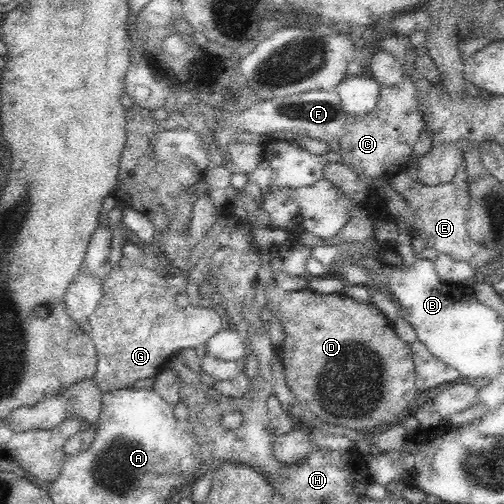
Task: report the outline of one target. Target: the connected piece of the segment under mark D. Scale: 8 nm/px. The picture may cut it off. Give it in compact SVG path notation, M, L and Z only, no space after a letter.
M272 284L266 290L266 293L268 293L268 301L270 301L270 313L274 314L280 320L284 328L284 333L286 333L286 339L278 350L279 358L285 370L285 381L295 396L294 400L298 400L302 407L305 407L314 415L314 418L318 417L322 422L329 423L330 425L342 425L352 428L352 430L356 430L358 433L364 435L383 431L392 425L404 424L406 418L403 413L411 406L418 392L415 387L416 371L414 361L412 360L412 352L408 344L396 335L392 323L386 319L386 316L370 300L367 302L358 302L354 298L350 298L350 296L343 295L342 293L317 294L309 288L287 292L279 288L276 284Z

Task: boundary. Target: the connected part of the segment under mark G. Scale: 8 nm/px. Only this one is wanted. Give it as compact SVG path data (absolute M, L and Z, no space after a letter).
M122 256L117 264L112 264L112 271L103 282L100 303L86 320L92 327L90 336L97 352L97 369L92 379L103 394L119 388L132 387L139 380L157 375L181 350L198 348L223 330L223 319L213 306L202 308L189 305L180 308L175 302L175 294L166 286L166 277L158 276L154 271Z

